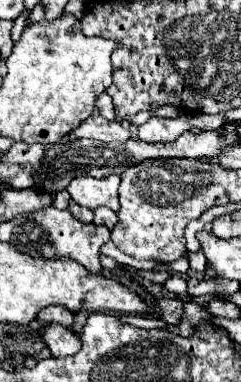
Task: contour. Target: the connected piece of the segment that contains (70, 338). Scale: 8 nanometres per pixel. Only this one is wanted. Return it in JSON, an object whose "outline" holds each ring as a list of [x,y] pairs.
{"outline":[[[47,327],[47,331],[43,331],[41,337],[47,343],[53,357],[75,355],[81,349],[81,339],[73,331],[63,331],[63,327]]]}

